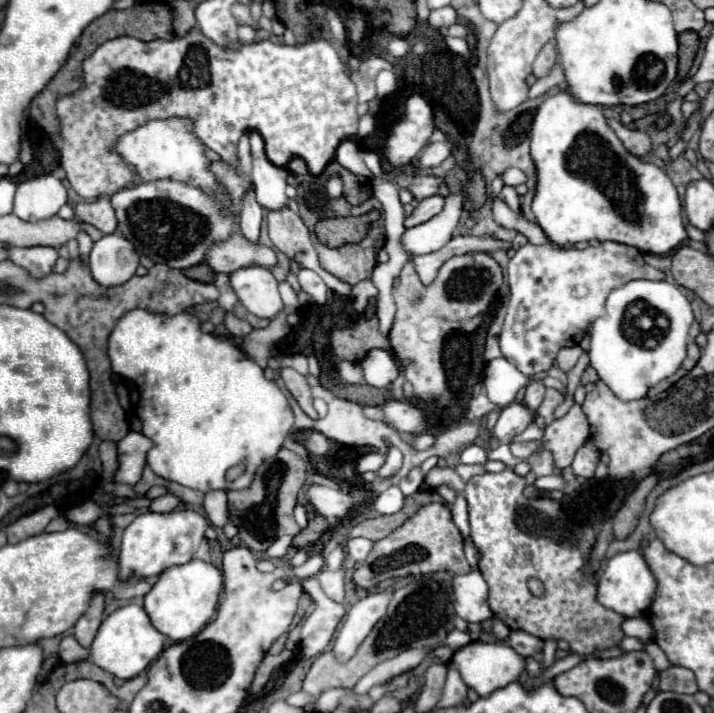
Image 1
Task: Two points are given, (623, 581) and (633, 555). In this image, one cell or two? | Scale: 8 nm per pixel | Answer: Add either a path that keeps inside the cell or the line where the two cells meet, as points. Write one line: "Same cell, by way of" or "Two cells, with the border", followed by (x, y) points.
Same cell, by way of (624, 568)

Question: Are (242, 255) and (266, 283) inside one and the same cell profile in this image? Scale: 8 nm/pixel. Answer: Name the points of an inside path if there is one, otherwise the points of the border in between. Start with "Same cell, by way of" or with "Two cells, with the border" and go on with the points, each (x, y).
Two cells, with the border (229, 275), (232, 274), (232, 272), (236, 272), (236, 270), (239, 270), (240, 268), (245, 268), (251, 265), (260, 265), (263, 267), (267, 267)

